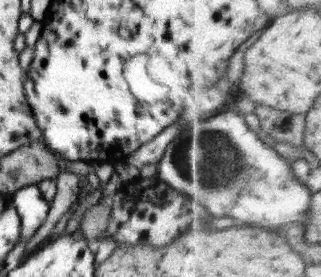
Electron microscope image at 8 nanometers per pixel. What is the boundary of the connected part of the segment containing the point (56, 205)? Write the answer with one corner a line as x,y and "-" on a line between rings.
58,172
55,179
56,192
54,198
50,201
50,209
48,209
47,217
44,222
38,226
38,230
32,234
28,244
24,246
24,252
20,259
30,254
38,243
41,242
51,232
51,228
60,220
60,216
70,208
70,204
78,198
78,190
82,188
82,182
79,177
70,172

